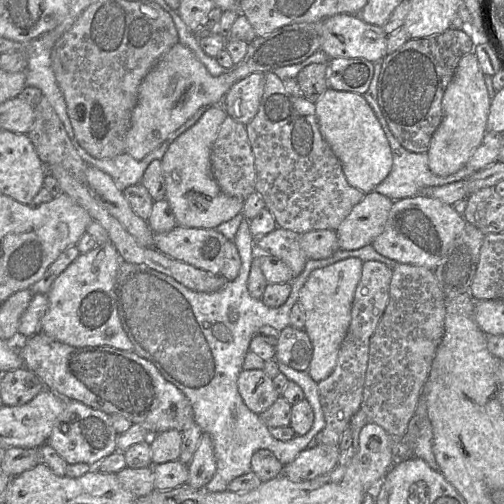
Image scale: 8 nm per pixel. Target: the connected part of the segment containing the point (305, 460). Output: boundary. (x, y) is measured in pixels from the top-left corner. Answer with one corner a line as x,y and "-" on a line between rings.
338,445
307,447
293,462
284,465
282,475
294,482
312,480
333,470
343,457

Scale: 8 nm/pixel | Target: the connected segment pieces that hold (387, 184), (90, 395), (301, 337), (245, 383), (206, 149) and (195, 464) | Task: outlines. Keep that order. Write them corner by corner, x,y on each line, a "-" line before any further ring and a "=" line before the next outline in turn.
380,59
378,61
372,62
374,63
374,72
373,77
370,82
369,88
367,91
363,94
363,97
373,110
377,120
379,121
386,138
388,140
388,143
390,145
390,149
392,152
392,168
390,170
390,173
388,176
374,189
374,192
380,193
389,199
396,201
407,197
413,197
417,195
418,193
421,193
423,190
427,188
431,188
433,186
441,186
446,185
450,183
454,183
463,179
466,179
470,175
474,173
474,171
470,167
464,166
457,172
448,175
448,176
438,176
433,174
428,166
428,155
427,153
414,153
406,150
393,136
391,133
388,124
380,110
378,100
377,100
377,94
378,94
378,79
380,75
380,71
382,69
382,60
=
39,332
19,346
24,367
33,371
45,388
66,400
76,400
109,415
119,414
132,424
141,424
157,434
176,429
181,432
194,422
186,396
167,381
149,360
132,351
111,346
74,347
=
287,326
275,345
275,360
297,371
307,371
312,359
313,348
304,329
=
261,369
242,370
237,386
246,406
256,414
267,410
279,398
273,379
=
209,106
192,127
170,144
161,159
166,187
165,199
173,211
177,225
213,229
243,210
245,200
225,194
215,181
211,170
212,145
226,117
225,110
220,106
=
203,433
188,464
189,477
187,484
195,489
204,489
212,480
216,472
216,458
212,438
208,433

